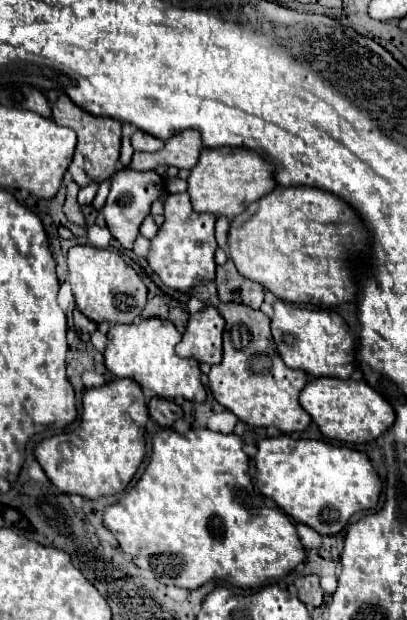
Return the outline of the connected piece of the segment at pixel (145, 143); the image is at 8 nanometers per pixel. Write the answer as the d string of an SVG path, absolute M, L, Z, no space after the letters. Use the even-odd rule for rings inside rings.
M136 131L132 135L132 147L134 151L156 151L156 149L162 149L164 147L164 141L162 139L156 139L144 131Z

